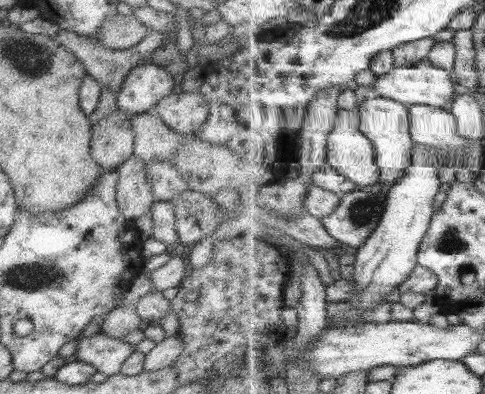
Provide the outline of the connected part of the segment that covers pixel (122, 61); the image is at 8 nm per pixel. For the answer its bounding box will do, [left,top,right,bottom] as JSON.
[54,29,166,94]

